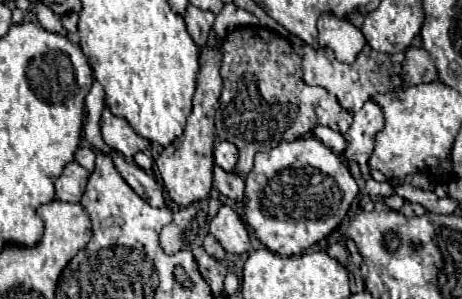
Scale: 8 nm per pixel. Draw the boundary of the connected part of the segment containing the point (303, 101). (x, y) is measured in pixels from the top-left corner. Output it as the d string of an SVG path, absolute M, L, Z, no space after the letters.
M242 26L226 36L222 44L220 76L224 80L224 86L220 96L220 108L216 112L216 134L218 138L236 144L238 162L234 172L240 176L246 176L252 170L252 160L256 152L276 148L284 136L288 136L288 142L294 142L304 134L310 134L318 126L328 126L334 132L342 134L350 126L350 114L344 112L340 104L336 104L336 98L332 94L328 94L324 88L304 84L300 76L300 58L292 50L290 42L264 26Z

